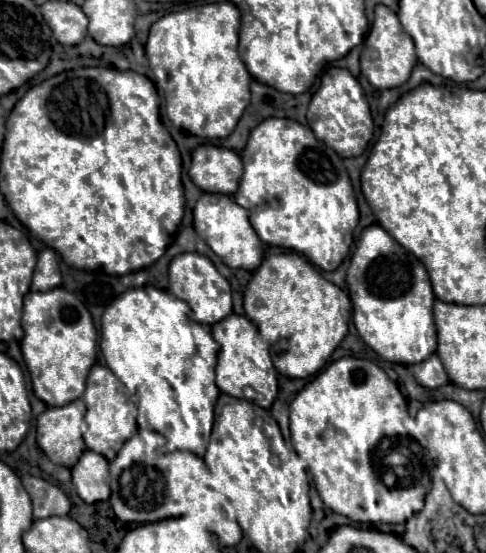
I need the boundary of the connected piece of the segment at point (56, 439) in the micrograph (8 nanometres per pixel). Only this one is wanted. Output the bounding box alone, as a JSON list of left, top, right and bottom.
[36,399,86,467]

